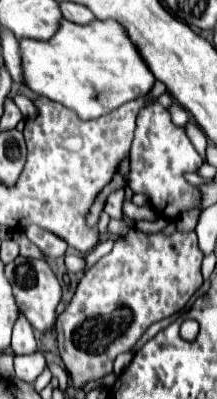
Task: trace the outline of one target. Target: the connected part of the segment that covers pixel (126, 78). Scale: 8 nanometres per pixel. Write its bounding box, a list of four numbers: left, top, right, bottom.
[19,20,157,120]

